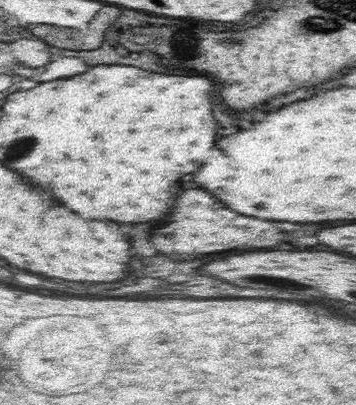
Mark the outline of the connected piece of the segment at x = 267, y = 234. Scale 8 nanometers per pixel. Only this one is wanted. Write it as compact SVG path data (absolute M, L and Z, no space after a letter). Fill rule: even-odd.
M184 190L170 214L170 222L154 230L154 246L176 260L194 260L202 254L232 248L272 248L280 240L282 234L274 222L236 214L206 190Z

